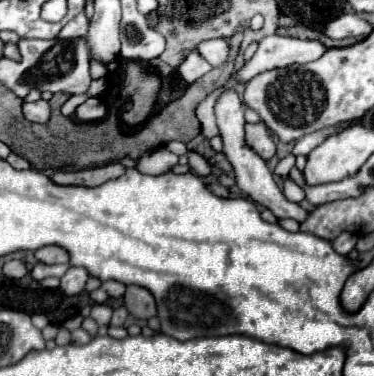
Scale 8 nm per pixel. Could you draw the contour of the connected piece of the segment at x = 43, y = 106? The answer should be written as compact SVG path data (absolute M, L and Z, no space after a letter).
M39 99L35 103L23 103L23 113L29 121L45 123L49 119L49 103L43 99Z

